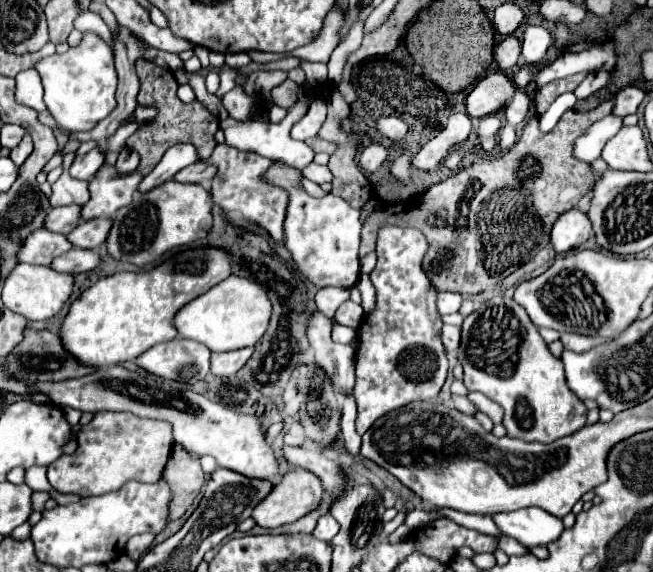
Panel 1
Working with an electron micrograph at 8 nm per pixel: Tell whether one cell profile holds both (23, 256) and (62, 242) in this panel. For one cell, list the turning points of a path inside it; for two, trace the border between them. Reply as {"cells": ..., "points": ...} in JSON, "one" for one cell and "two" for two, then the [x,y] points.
{"cells":"one","points":[[58,240]]}

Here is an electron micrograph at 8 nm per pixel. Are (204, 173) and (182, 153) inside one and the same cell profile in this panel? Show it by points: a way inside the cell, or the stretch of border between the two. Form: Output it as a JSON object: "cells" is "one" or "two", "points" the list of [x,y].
{"cells":"two","points":[[172,180],[172,177],[175,177],[176,173],[180,172],[180,169],[185,169],[186,167],[188,167],[188,165],[193,165],[200,161]]}

